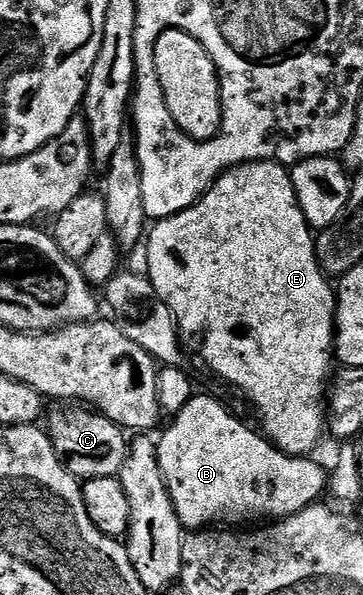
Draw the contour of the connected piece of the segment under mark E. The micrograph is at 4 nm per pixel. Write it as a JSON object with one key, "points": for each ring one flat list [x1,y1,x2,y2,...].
{"points":[[255,159,247,163,239,163,238,166,223,171,211,183,210,190,188,210,167,219,157,220,149,228,145,247,147,267,145,270,148,272,148,278,158,296,169,305,170,312,174,314,174,322,178,325,181,342,189,350,191,347,206,362,208,370,215,371,224,382,239,387,246,394,247,401,258,410,258,415,262,418,261,430,274,446,286,452,287,455,309,456,313,452,310,450,321,441,322,431,324,435,328,427,328,407,324,400,328,395,328,380,332,375,330,366,335,366,336,363,334,353,336,291,326,272,322,270,315,236,300,209,287,168,269,159]]}

